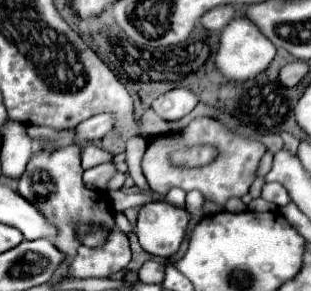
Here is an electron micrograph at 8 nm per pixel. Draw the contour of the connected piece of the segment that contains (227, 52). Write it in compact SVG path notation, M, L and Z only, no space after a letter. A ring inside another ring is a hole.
M236 17L228 23L228 27L220 35L220 47L216 51L214 63L218 73L222 73L228 81L238 83L260 75L270 65L274 55L276 55L276 47L272 47L272 43L268 43L268 39L264 39L264 35L260 35L260 31L256 31L256 27L248 23L248 19Z

